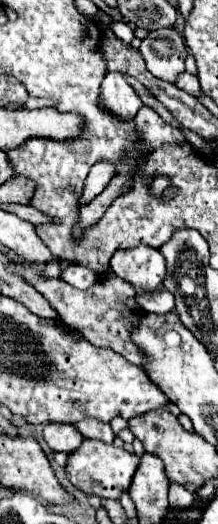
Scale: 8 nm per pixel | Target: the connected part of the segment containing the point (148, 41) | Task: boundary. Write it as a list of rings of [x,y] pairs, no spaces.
[[[173,27],[151,31],[141,41],[139,51],[145,59],[149,73],[153,73],[161,81],[175,83],[177,77],[185,73],[187,45]]]

